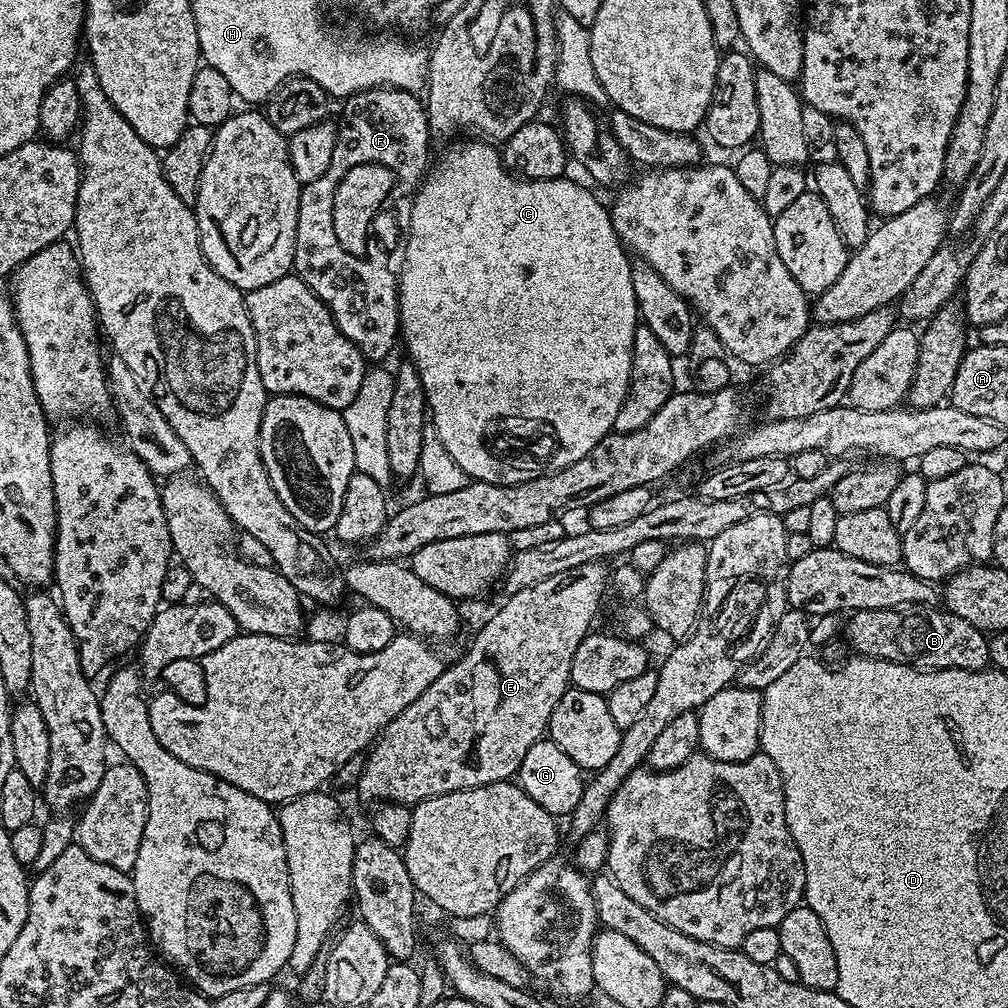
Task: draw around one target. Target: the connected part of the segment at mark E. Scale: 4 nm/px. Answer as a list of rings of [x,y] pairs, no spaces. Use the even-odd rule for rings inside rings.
[[[600,562],[583,564],[574,570],[554,574],[554,578],[546,578],[546,582],[538,582],[526,590],[511,593],[507,597],[508,601],[481,626],[480,633],[473,638],[472,645],[468,648],[468,653],[457,664],[449,663],[442,675],[422,695],[414,698],[414,702],[410,702],[410,706],[406,706],[406,710],[402,710],[402,714],[398,714],[398,718],[391,720],[385,726],[384,731],[376,737],[364,760],[364,769],[360,772],[360,779],[354,784],[354,788],[360,791],[361,798],[376,800],[375,802],[414,806],[426,798],[434,798],[458,790],[470,790],[503,780],[511,781],[520,771],[522,758],[526,758],[526,750],[530,750],[530,746],[534,746],[534,742],[538,742],[547,733],[550,714],[562,698],[562,694],[568,691],[570,687],[574,650],[578,650],[578,646],[582,646],[582,642],[593,631],[592,623],[596,620],[596,611],[600,608],[600,599],[603,598],[604,588],[606,592],[606,585],[610,580],[609,573],[607,571],[604,573],[603,567],[605,565]]]

